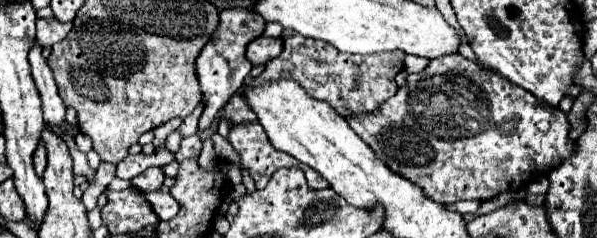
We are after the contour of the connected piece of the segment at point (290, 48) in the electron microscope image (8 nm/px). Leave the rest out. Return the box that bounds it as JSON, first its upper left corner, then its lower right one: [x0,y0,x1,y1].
[248,29,404,117]

